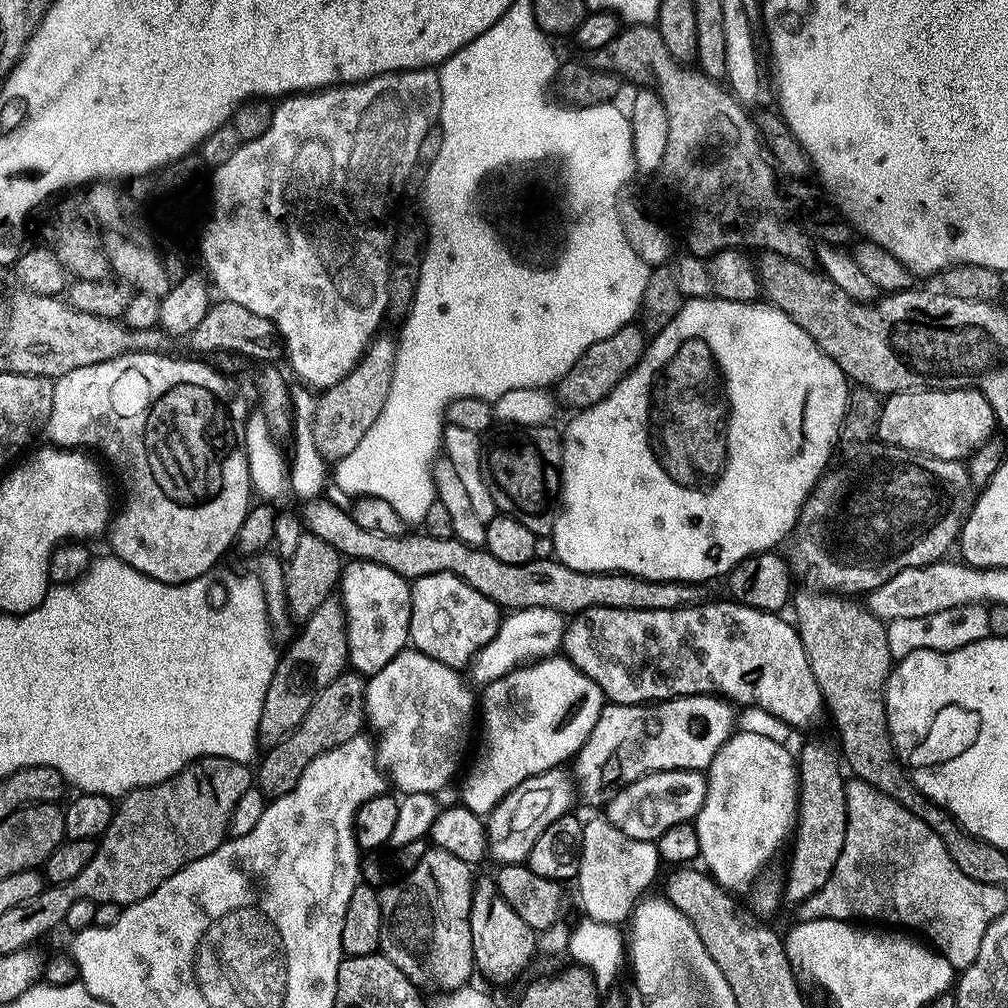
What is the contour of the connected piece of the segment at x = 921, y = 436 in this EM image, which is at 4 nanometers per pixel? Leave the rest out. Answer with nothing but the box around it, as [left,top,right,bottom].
[876,388,996,462]

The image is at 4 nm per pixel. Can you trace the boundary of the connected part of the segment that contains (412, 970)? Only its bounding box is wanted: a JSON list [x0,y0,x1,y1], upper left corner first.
[380,847,474,993]

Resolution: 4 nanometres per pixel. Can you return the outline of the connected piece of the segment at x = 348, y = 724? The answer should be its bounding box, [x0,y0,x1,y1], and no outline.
[254,670,365,798]

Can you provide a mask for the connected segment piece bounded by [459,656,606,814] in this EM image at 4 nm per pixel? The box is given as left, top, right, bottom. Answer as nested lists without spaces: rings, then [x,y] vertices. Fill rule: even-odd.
[[[563,656],[548,657],[533,664],[525,664],[523,668],[513,668],[506,675],[483,685],[482,692],[484,692],[484,745],[481,746],[480,753],[477,754],[476,761],[473,762],[472,769],[469,770],[468,777],[465,778],[464,785],[460,788],[461,797],[459,796],[465,808],[481,814],[492,812],[496,803],[507,792],[514,790],[514,786],[518,786],[518,782],[526,782],[526,778],[530,778],[534,774],[542,774],[551,768],[561,767],[565,763],[563,760],[571,761],[586,742],[586,738],[590,738],[590,730],[594,730],[594,722],[598,722],[598,714],[604,709],[606,703],[600,687],[590,678],[586,678],[586,674],[582,674],[582,670],[578,670]]]

